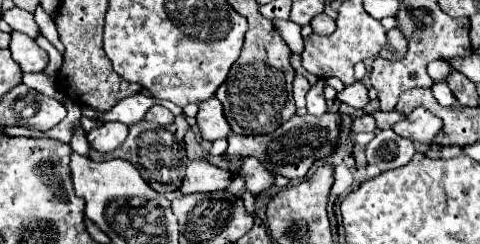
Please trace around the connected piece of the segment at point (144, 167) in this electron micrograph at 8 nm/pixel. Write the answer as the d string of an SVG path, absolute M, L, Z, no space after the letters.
M175 116L171 124L155 124L155 122L147 122L141 120L137 124L129 126L129 136L125 138L125 142L111 150L111 152L97 152L95 148L89 150L89 158L95 162L105 162L105 160L113 160L113 158L123 158L129 160L143 176L143 180L155 188L157 192L173 192L179 190L183 176L185 176L185 166L187 166L187 154L185 154L185 142L183 136L189 130L189 124L185 120L185 116Z

